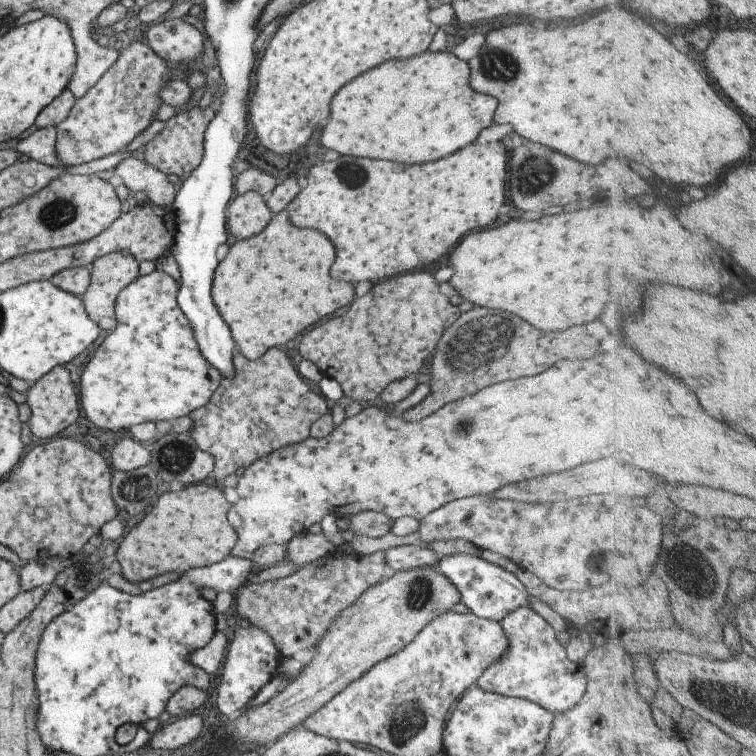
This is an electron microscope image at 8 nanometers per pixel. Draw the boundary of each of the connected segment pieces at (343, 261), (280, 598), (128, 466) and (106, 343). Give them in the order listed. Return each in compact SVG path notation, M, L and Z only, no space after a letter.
M491 142L491 144L469 144L457 152L453 152L453 156L441 158L437 162L431 164L421 164L421 166L403 166L403 164L395 164L395 162L387 162L387 160L369 160L369 158L351 158L351 156L339 156L333 162L325 162L325 164L317 164L310 168L307 174L307 185L301 188L297 196L286 206L286 216L289 216L289 222L297 228L315 228L315 230L323 230L329 240L335 246L335 262L331 264L329 276L333 280L343 280L343 282L377 282L381 278L389 278L393 274L401 274L401 272L409 272L409 270L419 270L425 268L433 262L437 262L443 254L447 254L457 242L459 238L463 238L467 232L473 230L483 230L487 226L491 226L491 222L497 218L497 208L505 202L505 169L509 169L509 158L511 158L512 149L505 150L503 142Z
M337 548L319 555L316 562L304 563L286 577L255 583L251 579L245 586L235 593L236 604L233 605L235 614L242 620L247 620L249 625L261 629L274 644L277 652L282 657L291 657L299 650L307 650L311 646L317 646L321 637L326 633L328 624L346 609L362 592L379 583L383 570L385 570L385 553L377 550L370 555L353 555L347 553L340 558Z
M123 437L112 447L111 468L127 472L137 467L149 465L149 454L148 445Z
M155 268L147 275L138 276L117 293L115 326L95 348L89 362L84 364L80 378L79 402L86 418L95 427L111 431L128 430L131 425L147 420L155 423L157 420L185 416L206 406L217 390L221 376L201 356L192 328L177 306L178 286L174 278Z

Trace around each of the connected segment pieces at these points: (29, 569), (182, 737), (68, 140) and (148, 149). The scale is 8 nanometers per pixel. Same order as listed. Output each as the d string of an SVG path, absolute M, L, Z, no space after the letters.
M43 559L25 563L18 568L22 591L48 586L57 572L69 563L66 559Z
M189 714L176 720L165 720L158 730L150 735L150 751L172 751L191 743L201 732L201 718Z
M131 41L129 46L118 53L115 62L103 73L103 76L84 92L71 107L67 116L55 125L55 152L58 160L73 167L103 158L107 154L121 151L135 136L154 120L154 112L161 104L158 92L170 78L171 66L163 62L145 43Z
M184 104L176 106L175 114L164 122L163 128L141 146L139 156L167 176L173 174L178 178L186 178L201 162L204 130L211 116L213 116L211 107L199 108L198 105L193 105L191 108L185 108Z

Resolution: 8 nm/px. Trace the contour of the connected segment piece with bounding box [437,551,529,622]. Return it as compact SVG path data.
M470 552L459 555L440 556L437 570L445 575L460 592L460 599L469 613L482 619L491 619L499 622L506 614L519 607L529 607L527 589L521 584L513 573L505 571L499 566L481 560Z

